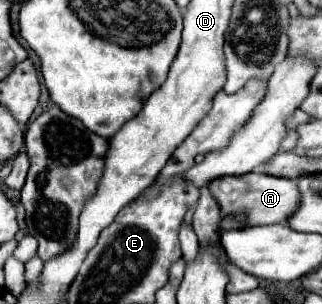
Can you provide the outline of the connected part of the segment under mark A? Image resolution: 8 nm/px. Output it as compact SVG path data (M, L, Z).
M249 172L245 176L229 176L229 178L217 178L217 182L211 182L207 186L211 194L217 198L221 204L223 214L237 214L237 212L247 212L249 224L259 226L259 224L275 224L275 222L287 222L299 208L301 196L295 180L289 178L279 178L271 176L265 172Z

